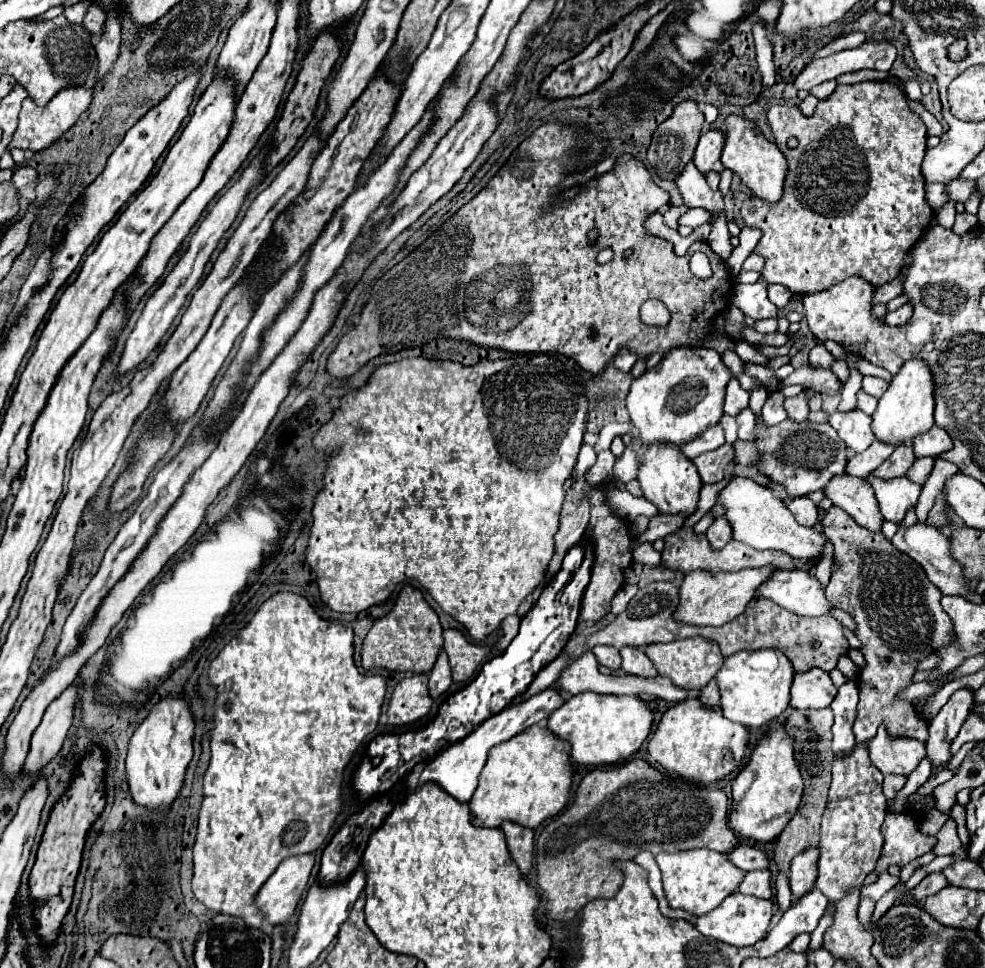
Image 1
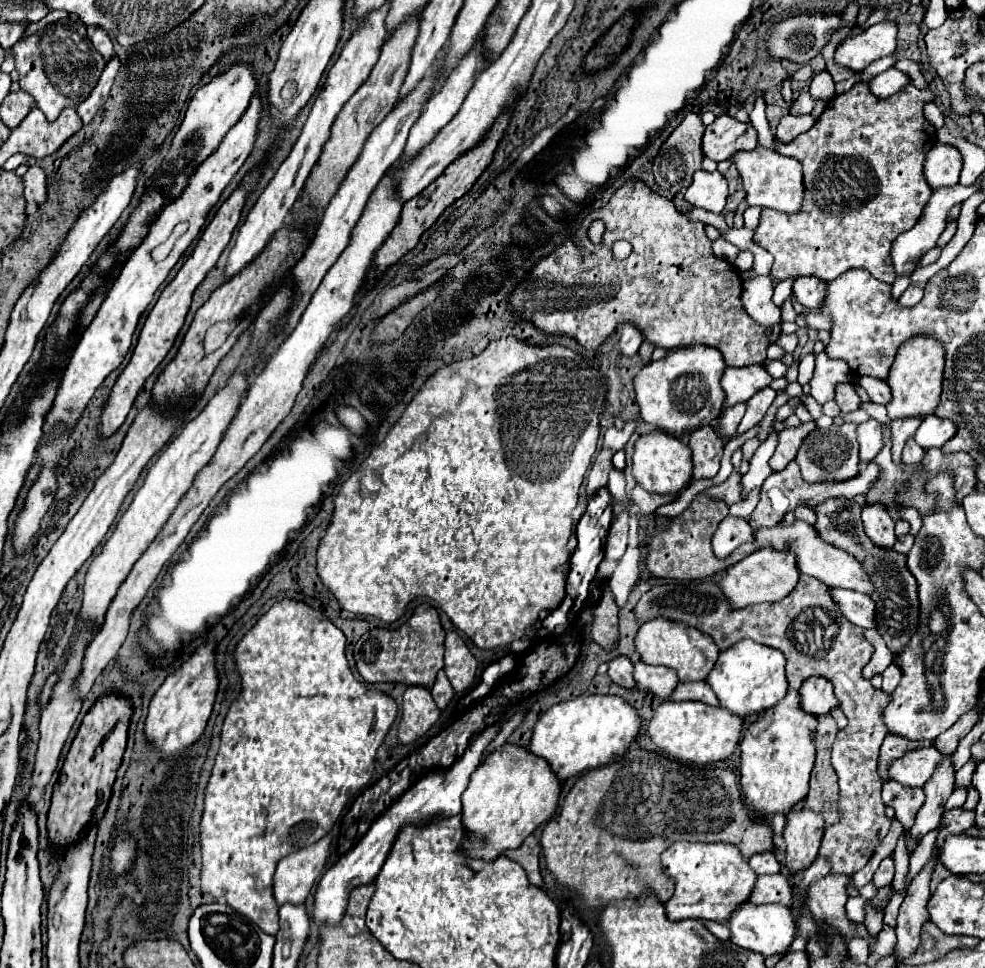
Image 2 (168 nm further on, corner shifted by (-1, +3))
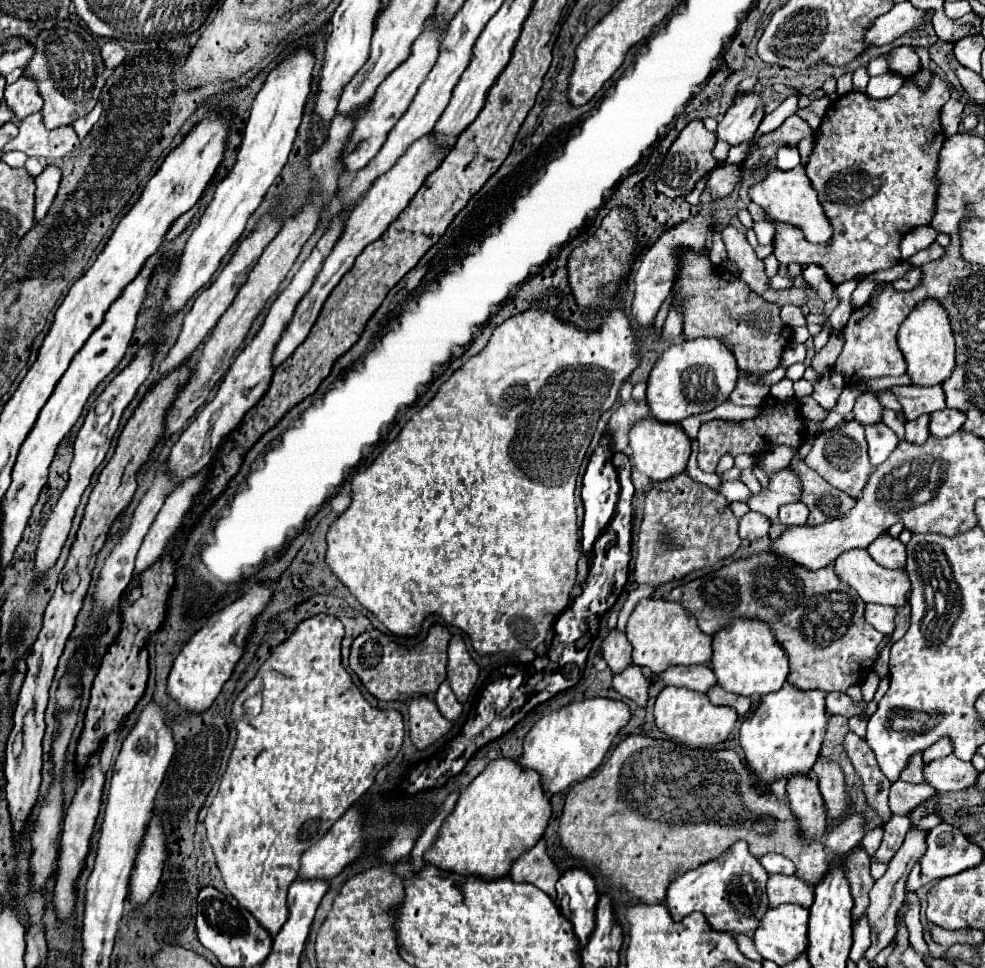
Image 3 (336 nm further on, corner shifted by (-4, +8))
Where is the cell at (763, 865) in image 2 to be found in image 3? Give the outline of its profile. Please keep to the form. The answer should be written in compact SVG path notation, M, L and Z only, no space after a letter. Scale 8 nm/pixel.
M766 853L762 859L760 859L762 867L772 875L772 873L782 873L782 875L794 875L796 873L796 867L790 859L778 855L778 853Z

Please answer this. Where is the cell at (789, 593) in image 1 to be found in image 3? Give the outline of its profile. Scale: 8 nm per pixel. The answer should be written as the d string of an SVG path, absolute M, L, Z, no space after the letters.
M866 603L866 609L864 609L864 617L866 621L878 629L880 633L884 635L892 635L894 631L894 607L890 605L874 605L874 603Z

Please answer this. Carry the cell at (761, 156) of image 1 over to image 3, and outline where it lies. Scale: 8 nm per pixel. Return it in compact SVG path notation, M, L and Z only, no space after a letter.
M802 165L782 171L782 169L768 169L764 173L764 177L754 183L748 189L748 195L754 203L758 203L772 219L780 221L780 223L792 223L798 225L804 231L804 237L810 243L826 243L832 235L832 227L830 221L826 219L822 205L818 203L818 195L810 185L810 179L806 177L806 171Z

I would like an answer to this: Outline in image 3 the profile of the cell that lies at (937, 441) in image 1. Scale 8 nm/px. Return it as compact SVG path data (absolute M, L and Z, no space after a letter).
M956 409L934 411L930 415L930 435L932 437L948 437L948 435L960 431L964 421L966 421L966 415L962 411L956 411Z

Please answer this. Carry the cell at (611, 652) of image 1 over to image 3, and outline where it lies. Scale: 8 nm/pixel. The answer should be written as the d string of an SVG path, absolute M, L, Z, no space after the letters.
M634 663L626 667L626 671L614 675L614 689L626 699L636 701L640 707L644 707L648 701L648 681L642 675L642 669Z

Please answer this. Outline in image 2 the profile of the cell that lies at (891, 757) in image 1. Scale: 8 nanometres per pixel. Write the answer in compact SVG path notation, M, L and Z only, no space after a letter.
M931 746L931 748L921 748L921 750L913 750L907 752L903 756L903 760L895 760L895 764L891 764L889 772L893 776L893 780L911 786L911 788L923 788L925 782L933 776L935 768L941 764L943 756Z

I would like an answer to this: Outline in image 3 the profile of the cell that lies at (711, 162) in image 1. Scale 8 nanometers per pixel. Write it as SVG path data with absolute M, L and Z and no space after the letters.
M756 93L740 95L726 111L726 115L718 121L716 137L718 141L726 141L730 145L752 141L762 117L764 117L764 109Z

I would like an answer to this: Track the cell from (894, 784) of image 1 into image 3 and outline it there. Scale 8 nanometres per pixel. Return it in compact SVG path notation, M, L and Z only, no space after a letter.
M896 781L892 783L892 789L890 789L890 809L894 815L908 815L914 807L934 797L934 793L936 791L926 783L910 785L904 781Z

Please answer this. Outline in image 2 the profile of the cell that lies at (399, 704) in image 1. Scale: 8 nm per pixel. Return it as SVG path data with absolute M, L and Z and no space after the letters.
M409 686L403 696L401 722L399 722L399 740L411 744L419 740L429 728L439 720L441 710L433 704L431 692L421 686Z

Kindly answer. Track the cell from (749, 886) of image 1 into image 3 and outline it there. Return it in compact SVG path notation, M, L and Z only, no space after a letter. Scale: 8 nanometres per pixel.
M770 875L768 885L766 885L766 893L768 893L770 907L782 905L782 903L798 903L808 909L814 903L814 887L800 881L796 875L792 875L792 877Z

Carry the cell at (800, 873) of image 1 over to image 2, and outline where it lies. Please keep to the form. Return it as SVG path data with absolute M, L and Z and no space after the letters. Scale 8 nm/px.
M797 806L787 814L787 824L783 830L783 838L787 844L785 864L793 874L797 870L805 870L811 860L815 860L815 856L819 854L823 832L825 822L819 812Z

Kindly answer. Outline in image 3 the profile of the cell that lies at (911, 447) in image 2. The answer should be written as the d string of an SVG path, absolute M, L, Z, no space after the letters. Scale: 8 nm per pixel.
M922 415L922 417L906 423L904 439L906 439L908 443L922 445L922 443L926 443L928 437L930 437L930 433L928 433L928 415Z

